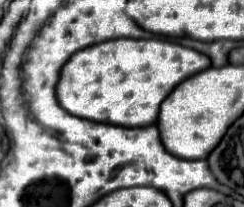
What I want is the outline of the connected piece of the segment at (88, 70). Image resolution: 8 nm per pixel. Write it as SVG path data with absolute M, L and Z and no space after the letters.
M111 39L69 57L57 81L57 101L75 117L123 127L145 127L157 121L163 99L189 75L211 67L207 55L161 39Z

